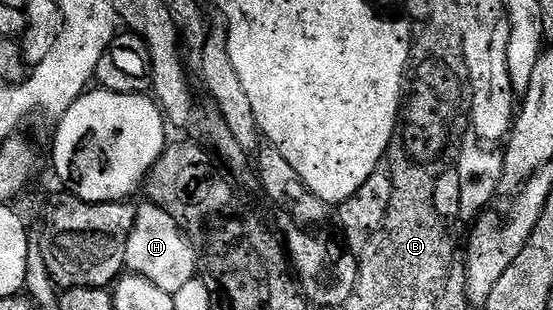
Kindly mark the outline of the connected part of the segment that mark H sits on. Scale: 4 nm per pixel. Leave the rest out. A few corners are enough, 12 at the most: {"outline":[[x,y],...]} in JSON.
{"outline":[[138,205],[126,269],[173,294],[200,269],[159,205]]}

